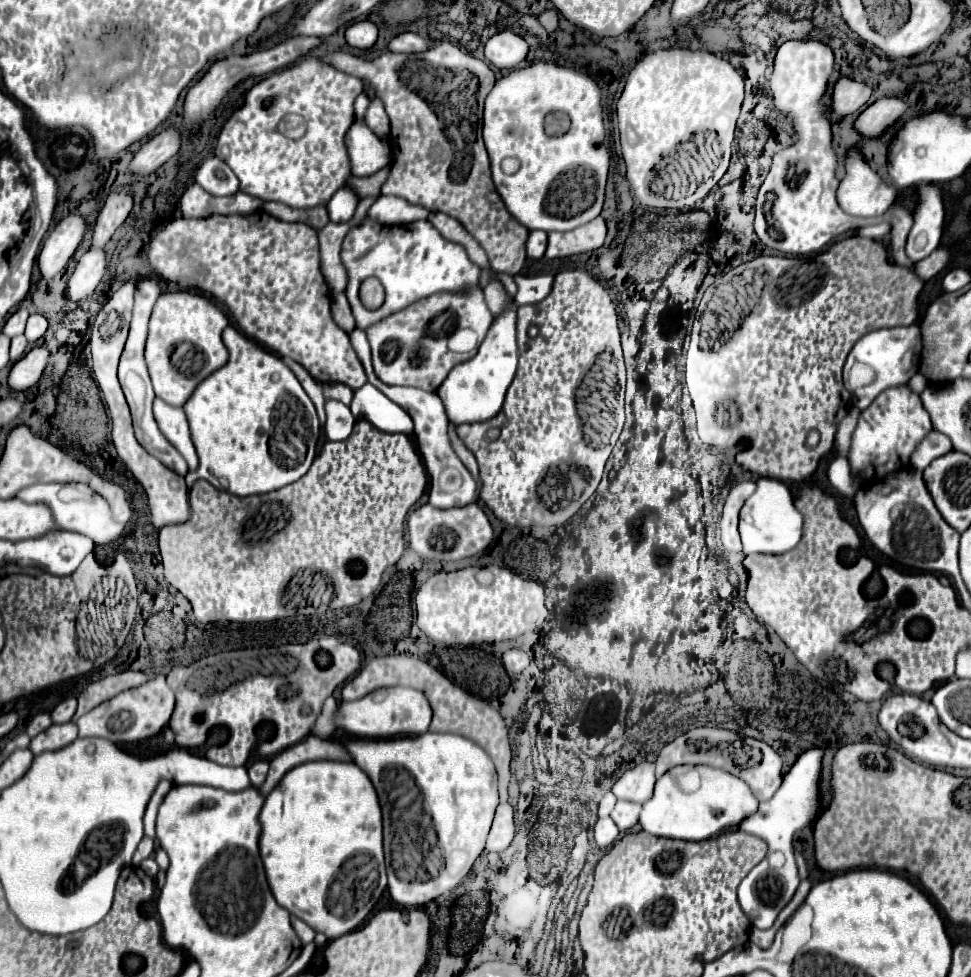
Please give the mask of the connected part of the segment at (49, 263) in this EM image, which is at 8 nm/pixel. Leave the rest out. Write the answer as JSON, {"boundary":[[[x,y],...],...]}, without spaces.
{"boundary":[[[70,214],[56,224],[50,236],[44,240],[40,256],[38,256],[38,270],[42,278],[54,278],[60,274],[78,244],[84,238],[84,218],[78,214]]]}

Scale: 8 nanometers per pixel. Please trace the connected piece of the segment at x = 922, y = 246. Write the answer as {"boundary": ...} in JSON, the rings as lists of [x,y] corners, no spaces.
{"boundary":[[[926,186],[918,192],[920,202],[914,210],[914,226],[908,236],[906,254],[910,262],[920,262],[930,256],[942,238],[944,226],[944,202],[938,186]]]}

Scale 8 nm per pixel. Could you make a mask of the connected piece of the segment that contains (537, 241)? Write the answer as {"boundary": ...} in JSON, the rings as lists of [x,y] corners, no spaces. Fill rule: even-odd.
{"boundary":[[[532,230],[530,236],[528,236],[528,242],[526,242],[526,252],[528,252],[528,258],[542,258],[544,256],[544,250],[546,250],[546,240],[548,240],[548,234],[542,232],[542,230]]]}

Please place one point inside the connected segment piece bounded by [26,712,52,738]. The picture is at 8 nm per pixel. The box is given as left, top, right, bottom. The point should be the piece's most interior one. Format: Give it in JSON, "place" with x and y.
{"place":[41,721]}

